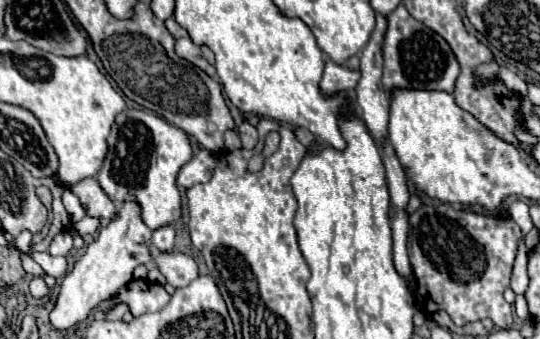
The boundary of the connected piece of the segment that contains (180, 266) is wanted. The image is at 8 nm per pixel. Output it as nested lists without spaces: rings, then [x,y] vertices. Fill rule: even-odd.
[[[170,252],[170,254],[158,254],[156,256],[156,266],[164,274],[166,282],[172,284],[174,288],[188,286],[196,276],[198,276],[198,266],[192,260],[192,256],[182,254],[182,252]]]

